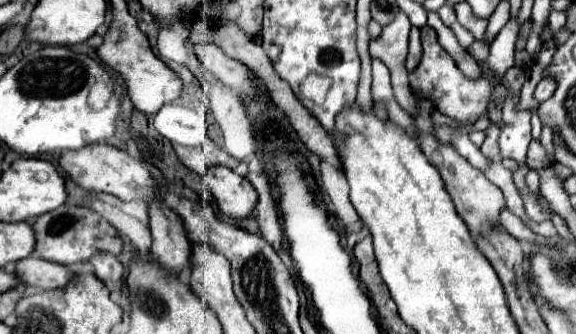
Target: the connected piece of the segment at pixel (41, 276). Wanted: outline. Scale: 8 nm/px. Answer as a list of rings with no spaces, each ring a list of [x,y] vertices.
[[[32,256],[20,260],[16,270],[22,272],[22,276],[26,276],[26,286],[38,286],[42,290],[64,288],[72,278],[76,278],[68,266]]]

